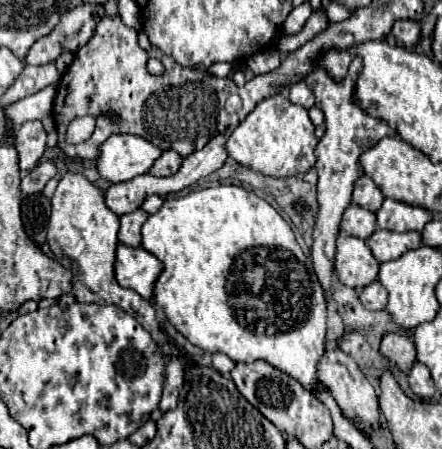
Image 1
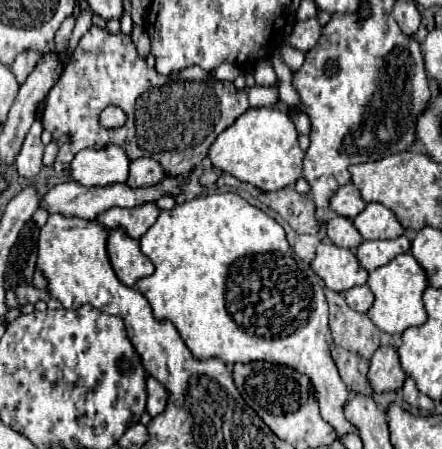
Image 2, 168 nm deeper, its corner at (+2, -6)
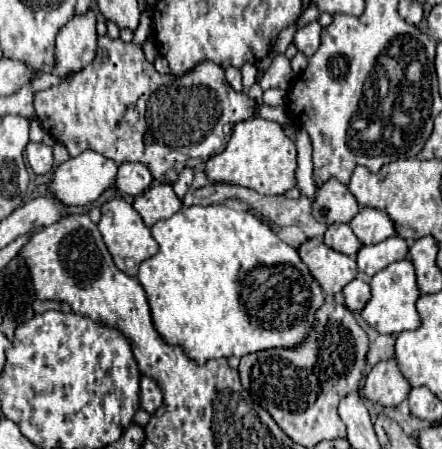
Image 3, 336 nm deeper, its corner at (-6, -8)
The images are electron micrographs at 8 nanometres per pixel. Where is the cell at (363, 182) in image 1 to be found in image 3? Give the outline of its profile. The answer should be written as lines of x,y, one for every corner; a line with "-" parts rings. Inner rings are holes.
328,178
316,190
318,196
312,198
312,216
318,222
350,222
360,210
356,198
348,192
348,186
340,184
336,178

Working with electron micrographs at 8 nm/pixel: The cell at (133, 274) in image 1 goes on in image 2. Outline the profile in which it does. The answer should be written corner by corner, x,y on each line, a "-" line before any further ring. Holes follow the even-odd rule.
110,230
110,238
108,238
108,256
110,256
110,262
112,262
112,268
118,276
118,280
126,286
134,286
140,278
146,278
154,272
154,264
142,254
140,250
140,244
138,240
132,240
128,238
122,230

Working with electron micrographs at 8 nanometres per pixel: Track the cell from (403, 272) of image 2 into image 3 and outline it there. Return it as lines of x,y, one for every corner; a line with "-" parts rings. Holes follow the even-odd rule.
410,260
392,262
390,266
374,274
370,280
370,288
372,288
372,298
360,312
360,316
370,328
378,330
380,334
398,334
404,330
416,330
420,326
420,316
416,312
416,300
420,292
416,286
416,274

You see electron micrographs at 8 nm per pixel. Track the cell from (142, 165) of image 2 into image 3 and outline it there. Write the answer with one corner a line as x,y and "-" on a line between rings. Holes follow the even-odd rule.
120,164
118,172
116,172
116,180
114,186
130,196
140,196
148,186
152,184
152,174
148,172
148,168
144,168
144,164

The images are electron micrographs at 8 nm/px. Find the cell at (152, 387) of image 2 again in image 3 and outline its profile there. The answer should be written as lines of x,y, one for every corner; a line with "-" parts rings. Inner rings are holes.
148,376
140,378
140,408
144,408
148,414
160,408
160,388
156,388
156,382
148,380

